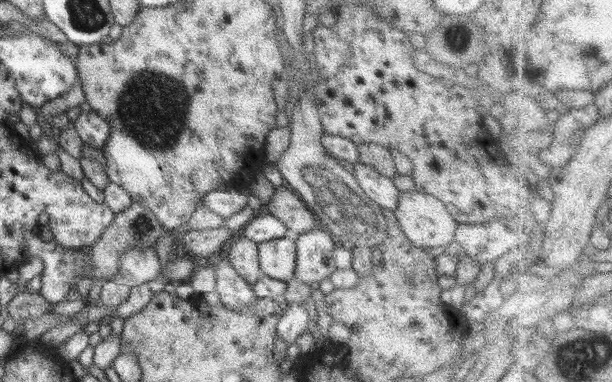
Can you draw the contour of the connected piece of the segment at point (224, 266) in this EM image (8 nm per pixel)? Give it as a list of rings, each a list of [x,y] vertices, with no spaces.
[[[222,250],[211,260],[216,275],[214,291],[220,295],[220,302],[229,309],[242,310],[255,301],[252,284],[247,283],[232,266],[227,250]]]

